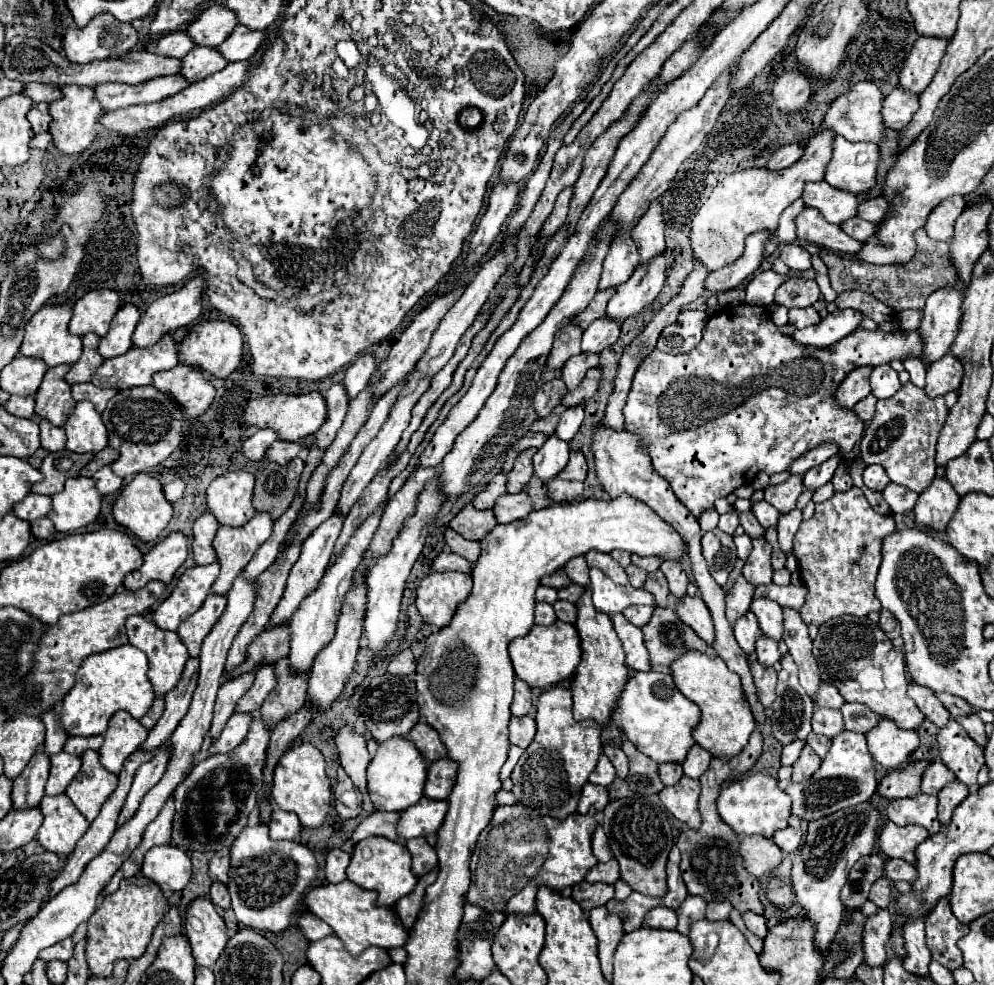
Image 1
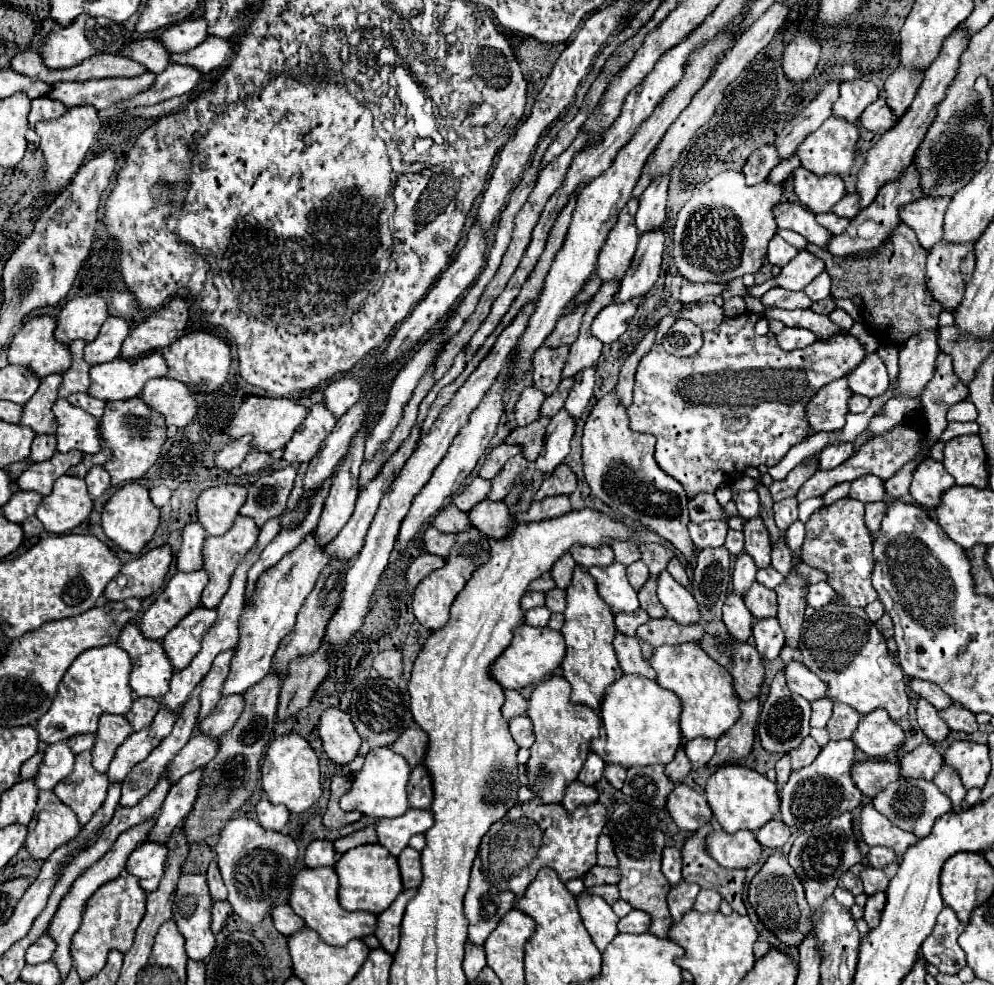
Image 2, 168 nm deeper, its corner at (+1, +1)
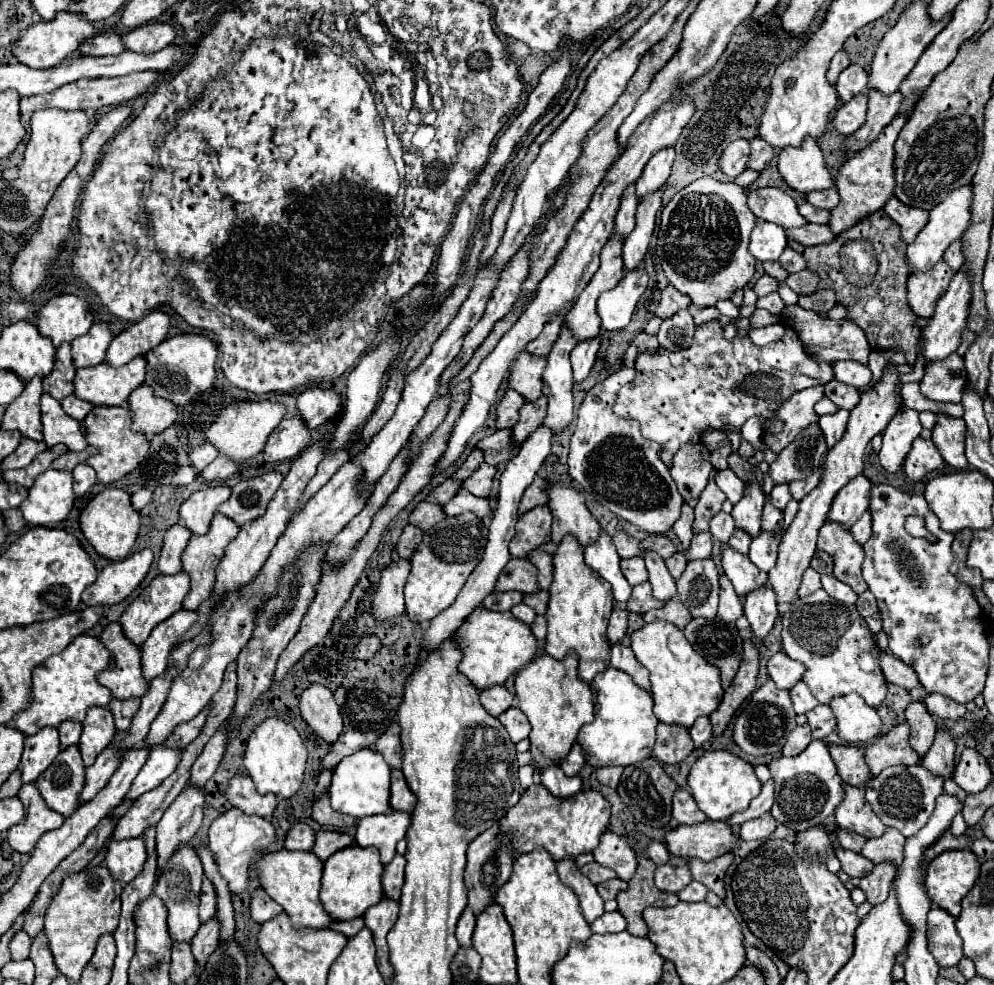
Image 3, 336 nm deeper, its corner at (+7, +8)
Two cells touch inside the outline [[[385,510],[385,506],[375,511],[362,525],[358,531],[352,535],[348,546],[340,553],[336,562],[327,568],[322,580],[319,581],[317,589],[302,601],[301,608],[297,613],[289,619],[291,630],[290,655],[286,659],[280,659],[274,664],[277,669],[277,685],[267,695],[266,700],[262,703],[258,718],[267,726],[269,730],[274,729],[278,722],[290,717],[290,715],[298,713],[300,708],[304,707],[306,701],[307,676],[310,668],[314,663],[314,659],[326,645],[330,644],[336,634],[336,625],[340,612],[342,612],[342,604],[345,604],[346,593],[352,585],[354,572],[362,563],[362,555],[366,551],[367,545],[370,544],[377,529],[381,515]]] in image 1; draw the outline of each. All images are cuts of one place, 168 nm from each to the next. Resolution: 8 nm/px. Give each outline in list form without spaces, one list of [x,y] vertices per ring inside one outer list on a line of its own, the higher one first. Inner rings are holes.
[[[385,506],[375,511],[362,525],[358,531],[352,535],[348,546],[340,553],[336,562],[327,568],[322,580],[319,581],[317,589],[302,601],[301,608],[297,613],[289,619],[291,630],[290,655],[288,657],[289,670],[292,675],[309,674],[310,668],[314,663],[314,659],[326,645],[330,644],[336,634],[336,625],[340,612],[342,612],[342,604],[345,604],[346,593],[352,585],[354,572],[362,563],[362,555],[366,551],[367,545],[370,544],[377,529],[381,515],[385,510]]]
[[[288,658],[280,659],[274,668],[277,669],[277,685],[267,695],[257,714],[269,730],[304,707],[307,690],[308,675],[290,674]]]

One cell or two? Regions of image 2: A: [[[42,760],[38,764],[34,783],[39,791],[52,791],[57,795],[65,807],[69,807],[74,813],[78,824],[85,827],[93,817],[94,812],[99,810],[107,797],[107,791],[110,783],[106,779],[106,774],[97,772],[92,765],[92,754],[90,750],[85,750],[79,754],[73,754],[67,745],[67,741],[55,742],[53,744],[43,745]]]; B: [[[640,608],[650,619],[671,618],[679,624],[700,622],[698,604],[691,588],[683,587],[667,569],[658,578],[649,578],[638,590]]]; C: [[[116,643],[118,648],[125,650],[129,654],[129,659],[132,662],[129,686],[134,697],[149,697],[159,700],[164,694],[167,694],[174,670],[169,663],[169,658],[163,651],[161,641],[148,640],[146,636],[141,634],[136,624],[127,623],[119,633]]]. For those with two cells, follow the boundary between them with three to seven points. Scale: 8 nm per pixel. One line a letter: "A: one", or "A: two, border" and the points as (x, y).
A: two, border (75, 754), (72, 770), (52, 788), (52, 791)
B: two, border (656, 579), (656, 595), (664, 608), (666, 616)
C: one

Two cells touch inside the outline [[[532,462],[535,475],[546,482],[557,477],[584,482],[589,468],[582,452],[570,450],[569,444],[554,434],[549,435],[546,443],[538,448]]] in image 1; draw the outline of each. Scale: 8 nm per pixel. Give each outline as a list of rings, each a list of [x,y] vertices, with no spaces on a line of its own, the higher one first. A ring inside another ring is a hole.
[[[554,434],[549,435],[546,443],[532,456],[535,475],[546,482],[557,478],[569,461],[569,451],[566,441],[559,440]]]
[[[570,450],[569,461],[566,467],[564,467],[564,470],[559,473],[558,478],[562,480],[576,480],[584,482],[588,473],[588,468],[586,456],[582,452]]]

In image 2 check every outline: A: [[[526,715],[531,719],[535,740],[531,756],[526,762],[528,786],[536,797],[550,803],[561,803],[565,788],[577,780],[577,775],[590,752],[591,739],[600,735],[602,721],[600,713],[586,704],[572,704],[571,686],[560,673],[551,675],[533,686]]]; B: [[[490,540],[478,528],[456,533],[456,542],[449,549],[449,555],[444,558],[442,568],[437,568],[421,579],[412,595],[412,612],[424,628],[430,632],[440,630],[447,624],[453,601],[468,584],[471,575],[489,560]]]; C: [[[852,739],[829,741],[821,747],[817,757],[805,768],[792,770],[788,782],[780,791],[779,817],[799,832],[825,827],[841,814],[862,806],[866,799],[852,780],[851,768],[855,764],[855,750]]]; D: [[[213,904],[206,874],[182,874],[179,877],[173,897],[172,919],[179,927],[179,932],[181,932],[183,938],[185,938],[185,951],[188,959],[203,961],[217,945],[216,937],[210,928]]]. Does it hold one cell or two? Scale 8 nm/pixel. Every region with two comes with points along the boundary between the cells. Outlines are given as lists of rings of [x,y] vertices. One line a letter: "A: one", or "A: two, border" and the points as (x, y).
A: one
B: one
C: one
D: one

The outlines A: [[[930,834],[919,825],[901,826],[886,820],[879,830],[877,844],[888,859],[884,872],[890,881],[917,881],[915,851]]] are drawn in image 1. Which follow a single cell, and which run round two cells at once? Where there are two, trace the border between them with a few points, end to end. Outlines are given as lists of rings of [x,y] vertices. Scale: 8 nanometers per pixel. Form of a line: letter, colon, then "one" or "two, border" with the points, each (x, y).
A: two, border (888, 859), (890, 857), (901, 858), (915, 866)

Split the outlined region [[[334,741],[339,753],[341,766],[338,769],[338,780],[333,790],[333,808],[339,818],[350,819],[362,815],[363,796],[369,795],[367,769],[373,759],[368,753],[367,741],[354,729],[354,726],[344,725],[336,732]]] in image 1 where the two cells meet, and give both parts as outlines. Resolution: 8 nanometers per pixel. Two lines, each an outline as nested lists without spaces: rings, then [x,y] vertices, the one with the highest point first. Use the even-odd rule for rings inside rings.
[[[344,725],[336,732],[334,741],[339,753],[341,767],[346,770],[361,795],[369,795],[367,769],[373,759],[368,753],[367,741],[354,729]]]
[[[340,766],[337,772],[337,785],[333,790],[333,808],[341,819],[356,818],[363,812],[363,795],[355,788],[346,770]]]

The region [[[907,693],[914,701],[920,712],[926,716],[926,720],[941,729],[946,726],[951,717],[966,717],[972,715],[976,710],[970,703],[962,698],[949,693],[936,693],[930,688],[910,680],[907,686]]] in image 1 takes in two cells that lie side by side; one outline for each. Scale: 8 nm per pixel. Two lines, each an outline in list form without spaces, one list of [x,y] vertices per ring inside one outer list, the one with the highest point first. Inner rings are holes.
[[[910,680],[907,686],[907,693],[915,701],[920,712],[926,716],[926,720],[936,725],[938,730],[946,726],[946,722],[951,719],[948,709],[936,697],[936,692],[930,688]]]
[[[939,692],[936,693],[936,697],[944,704],[946,709],[950,712],[951,717],[966,717],[972,715],[976,710],[972,708],[970,703],[963,701],[962,698],[955,695],[949,695],[949,693]]]

